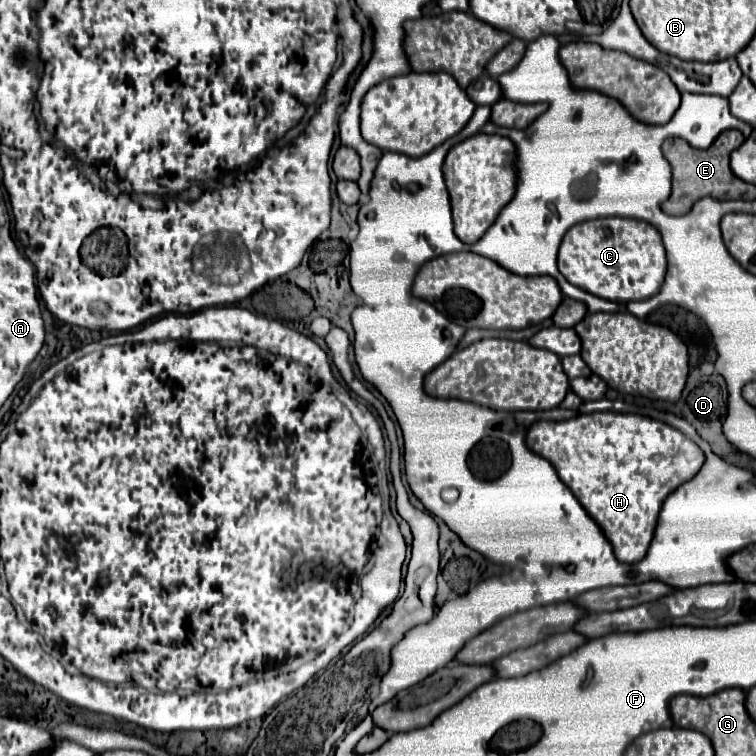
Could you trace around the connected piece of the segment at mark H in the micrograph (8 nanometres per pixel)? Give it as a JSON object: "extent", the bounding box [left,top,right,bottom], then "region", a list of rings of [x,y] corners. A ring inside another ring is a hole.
{"extent":[526,412,706,564],"region":[[[620,412],[580,414],[564,422],[546,422],[546,420],[534,422],[528,428],[526,444],[532,452],[552,462],[560,480],[572,490],[572,494],[586,508],[586,512],[590,510],[588,514],[600,524],[602,532],[606,534],[606,538],[614,548],[616,558],[620,562],[630,564],[646,556],[666,496],[672,494],[686,480],[692,480],[706,460],[704,452],[680,430],[648,416],[620,414]]]}

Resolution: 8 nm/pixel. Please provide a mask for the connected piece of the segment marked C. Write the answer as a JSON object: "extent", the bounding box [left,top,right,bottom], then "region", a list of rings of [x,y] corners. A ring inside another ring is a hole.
{"extent":[558,218,666,304],"region":[[[596,218],[572,226],[558,252],[558,270],[566,280],[594,296],[624,304],[660,292],[666,276],[666,250],[660,232],[634,218]]]}

